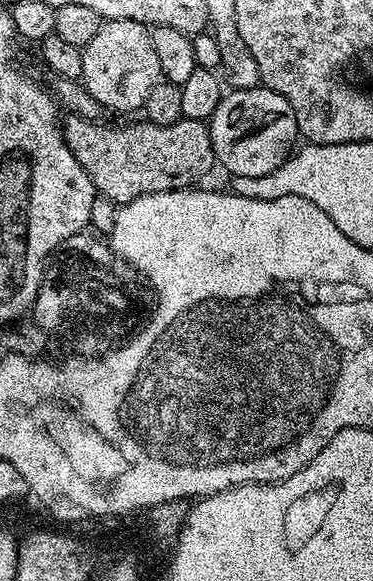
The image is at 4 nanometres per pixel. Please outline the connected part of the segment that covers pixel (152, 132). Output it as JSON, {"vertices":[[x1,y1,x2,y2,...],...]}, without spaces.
{"vertices":[[72,115,66,118,63,132,71,155,87,171,94,190,114,201,114,206,126,205,143,195,196,186,215,169,209,126,204,121,182,119,170,125,153,125,138,119,134,125,117,126]]}

